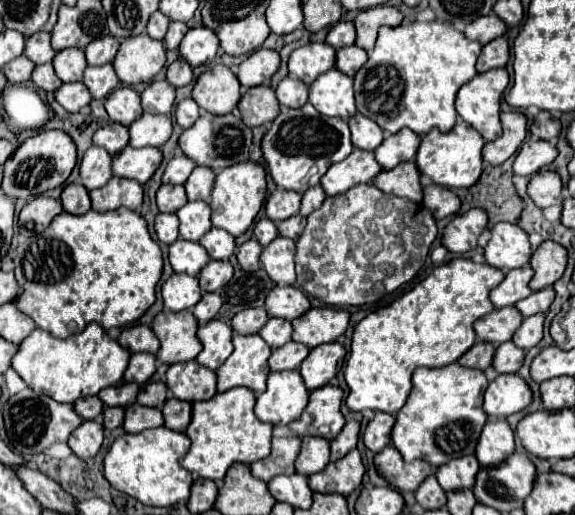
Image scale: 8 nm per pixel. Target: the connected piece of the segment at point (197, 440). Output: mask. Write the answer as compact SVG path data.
M242 387L216 393L208 401L192 403L192 421L186 429L192 447L180 459L180 465L204 479L220 481L224 479L228 467L236 461L252 465L256 461L266 459L272 449L272 425L262 423L254 415L254 403L256 403L254 393Z

